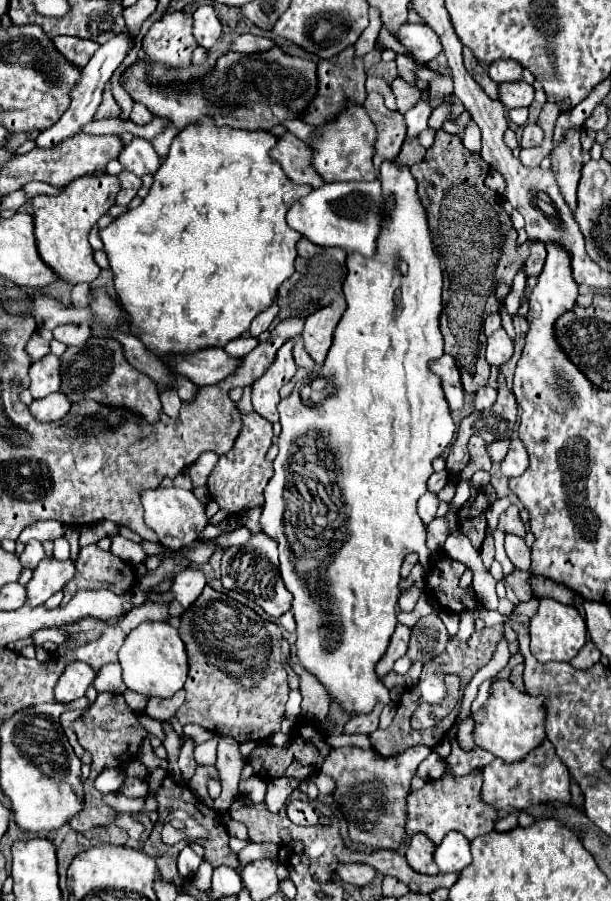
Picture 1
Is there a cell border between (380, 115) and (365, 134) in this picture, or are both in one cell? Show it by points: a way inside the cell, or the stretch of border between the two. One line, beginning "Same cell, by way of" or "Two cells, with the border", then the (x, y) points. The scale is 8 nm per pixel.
Two cells, with the border (363, 106), (364, 112), (371, 118), (372, 124), (375, 124), (376, 127), (376, 141), (373, 143), (374, 154), (372, 154), (372, 161)

